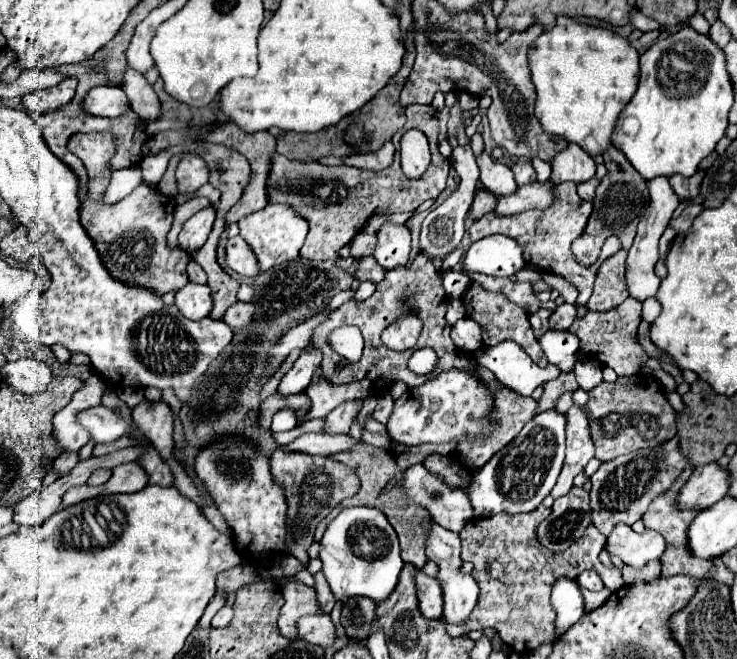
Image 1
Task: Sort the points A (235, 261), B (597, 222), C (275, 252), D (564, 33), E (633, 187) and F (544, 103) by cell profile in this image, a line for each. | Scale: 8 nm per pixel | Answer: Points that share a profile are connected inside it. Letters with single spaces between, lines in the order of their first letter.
A
B E
C
D F

